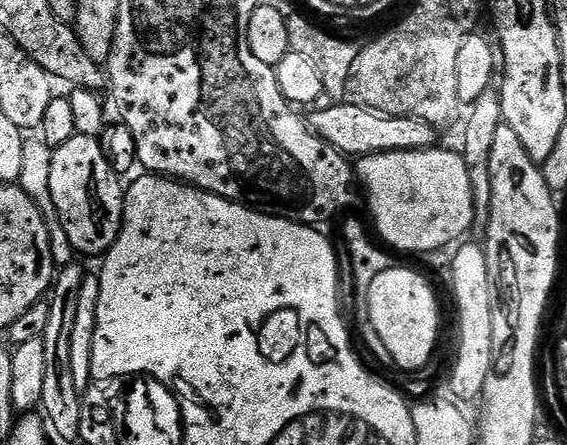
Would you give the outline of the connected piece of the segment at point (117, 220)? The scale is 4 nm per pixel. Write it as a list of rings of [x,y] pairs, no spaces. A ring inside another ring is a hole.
[[[76,133],[53,149],[50,189],[60,223],[76,254],[104,256],[123,227],[125,185],[104,157],[102,142]]]

